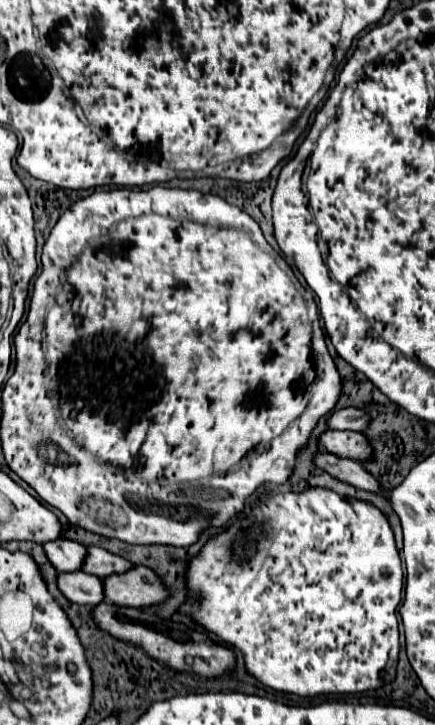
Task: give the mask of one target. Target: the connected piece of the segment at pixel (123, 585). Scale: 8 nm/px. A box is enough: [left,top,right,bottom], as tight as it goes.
[103,565,169,607]

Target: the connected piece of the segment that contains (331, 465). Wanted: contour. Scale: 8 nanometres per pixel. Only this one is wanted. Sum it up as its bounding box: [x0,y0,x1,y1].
[315,453,379,495]

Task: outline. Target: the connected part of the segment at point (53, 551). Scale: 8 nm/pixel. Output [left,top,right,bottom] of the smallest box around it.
[43,539,87,571]

